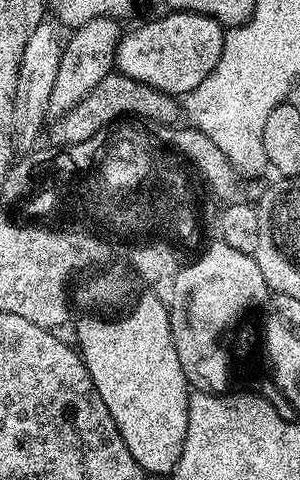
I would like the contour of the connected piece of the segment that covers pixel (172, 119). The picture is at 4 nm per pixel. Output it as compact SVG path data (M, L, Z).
M118 72L106 74L101 84L97 84L97 88L89 92L89 96L85 96L76 106L69 108L69 112L65 112L60 118L50 123L49 134L51 130L52 142L50 145L55 148L66 148L73 144L90 142L93 135L104 130L106 126L112 125L116 118L124 116L148 118L149 121L157 124L174 126L181 118L180 103L178 106L175 102L178 101L174 94L166 94L157 88L149 88L149 84L141 84Z

